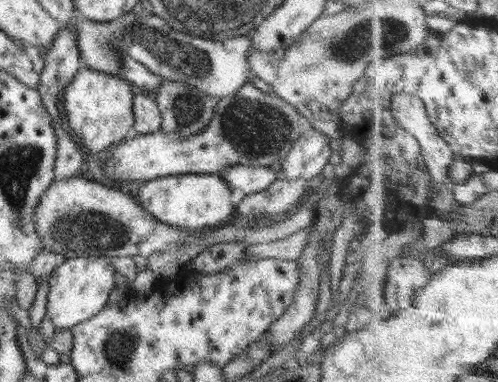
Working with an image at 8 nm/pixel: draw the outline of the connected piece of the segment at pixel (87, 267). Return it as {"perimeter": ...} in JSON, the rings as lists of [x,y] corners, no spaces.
{"perimeter":[[[106,256],[68,258],[49,275],[49,294],[45,304],[45,315],[49,315],[55,328],[70,329],[89,320],[107,305],[111,290],[115,288],[115,274],[111,258]]]}

